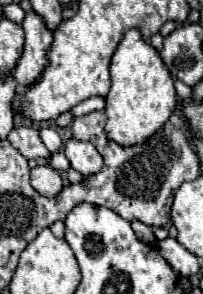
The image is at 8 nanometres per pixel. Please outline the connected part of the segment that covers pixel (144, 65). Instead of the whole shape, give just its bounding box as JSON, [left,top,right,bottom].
[105,30,177,146]

